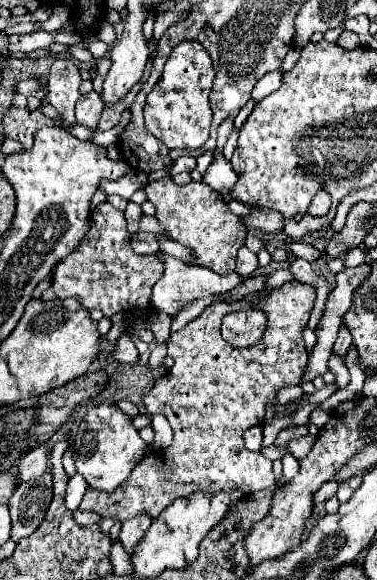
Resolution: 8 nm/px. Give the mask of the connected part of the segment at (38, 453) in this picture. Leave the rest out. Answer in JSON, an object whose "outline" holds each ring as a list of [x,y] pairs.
{"outline":[[[40,444],[38,448],[34,448],[32,452],[28,452],[22,458],[20,470],[16,476],[16,484],[22,484],[22,482],[42,476],[46,472],[46,468],[48,468],[48,448],[44,444]]]}

